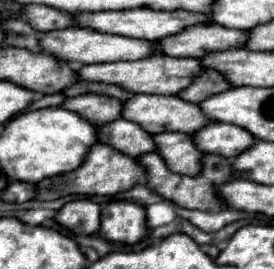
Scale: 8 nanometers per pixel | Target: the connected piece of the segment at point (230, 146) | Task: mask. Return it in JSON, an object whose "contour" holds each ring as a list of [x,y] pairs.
{"contour":[[[209,122],[205,128],[193,134],[197,148],[205,154],[219,154],[225,158],[237,158],[241,152],[249,150],[257,140],[249,136],[249,132],[241,132],[241,128],[233,128],[233,124],[217,124]]]}

